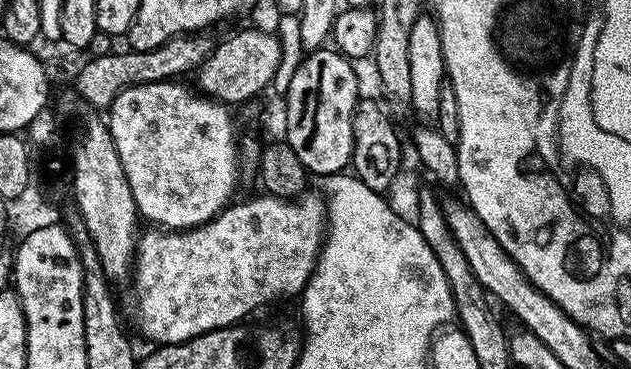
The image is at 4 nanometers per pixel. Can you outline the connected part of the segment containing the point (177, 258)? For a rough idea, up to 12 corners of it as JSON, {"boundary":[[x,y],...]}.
{"boundary":[[260,193],[136,244],[132,319],[153,344],[303,292],[319,194]]}

